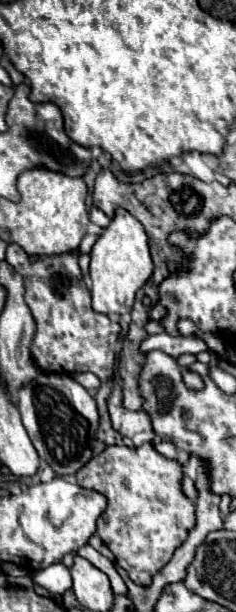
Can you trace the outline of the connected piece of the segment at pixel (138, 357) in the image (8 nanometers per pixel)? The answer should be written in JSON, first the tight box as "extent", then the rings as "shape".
{"extent":[118,297,148,411],"shape":[[[138,297],[138,303],[134,303],[130,315],[132,315],[132,321],[128,327],[128,335],[122,341],[122,351],[118,355],[118,375],[124,383],[122,387],[124,409],[138,411],[142,409],[142,403],[144,403],[142,397],[138,395],[138,375],[144,363],[144,355],[140,353],[138,347],[140,347],[140,341],[146,337],[146,331],[142,327],[148,321],[148,307],[140,301],[140,297]]]}

